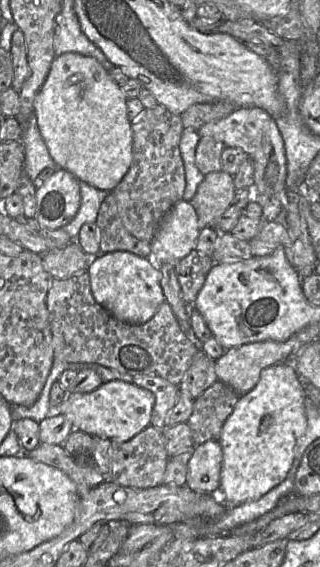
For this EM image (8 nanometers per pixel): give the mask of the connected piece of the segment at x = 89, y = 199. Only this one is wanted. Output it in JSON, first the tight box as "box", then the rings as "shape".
{"box":[64,181,109,240],"shape":[[[79,181],[81,203],[75,217],[64,226],[65,231],[75,240],[81,227],[85,223],[95,223],[101,203],[109,194],[107,191],[97,189],[86,182]]]}

